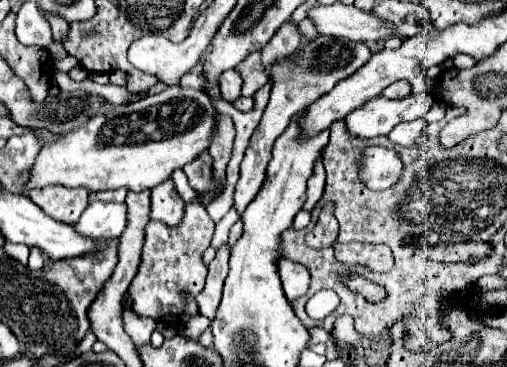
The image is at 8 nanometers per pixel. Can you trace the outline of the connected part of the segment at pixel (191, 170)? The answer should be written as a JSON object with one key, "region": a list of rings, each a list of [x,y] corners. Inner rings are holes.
{"region":[[[208,150],[185,166],[185,174],[189,178],[189,186],[199,194],[211,194],[213,198],[217,198],[225,188],[225,184],[217,182],[213,176],[213,166],[211,166]]]}

